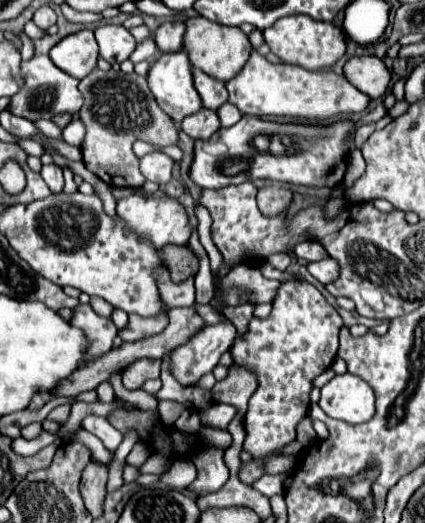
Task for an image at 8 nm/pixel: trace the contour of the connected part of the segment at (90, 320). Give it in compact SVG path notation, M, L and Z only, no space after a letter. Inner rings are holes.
M79 304L73 310L71 326L83 330L83 334L89 340L87 362L83 362L83 364L89 364L89 362L101 358L103 354L107 354L107 350L111 350L113 340L117 336L117 326L113 324L113 320L95 314L95 310L89 304Z

